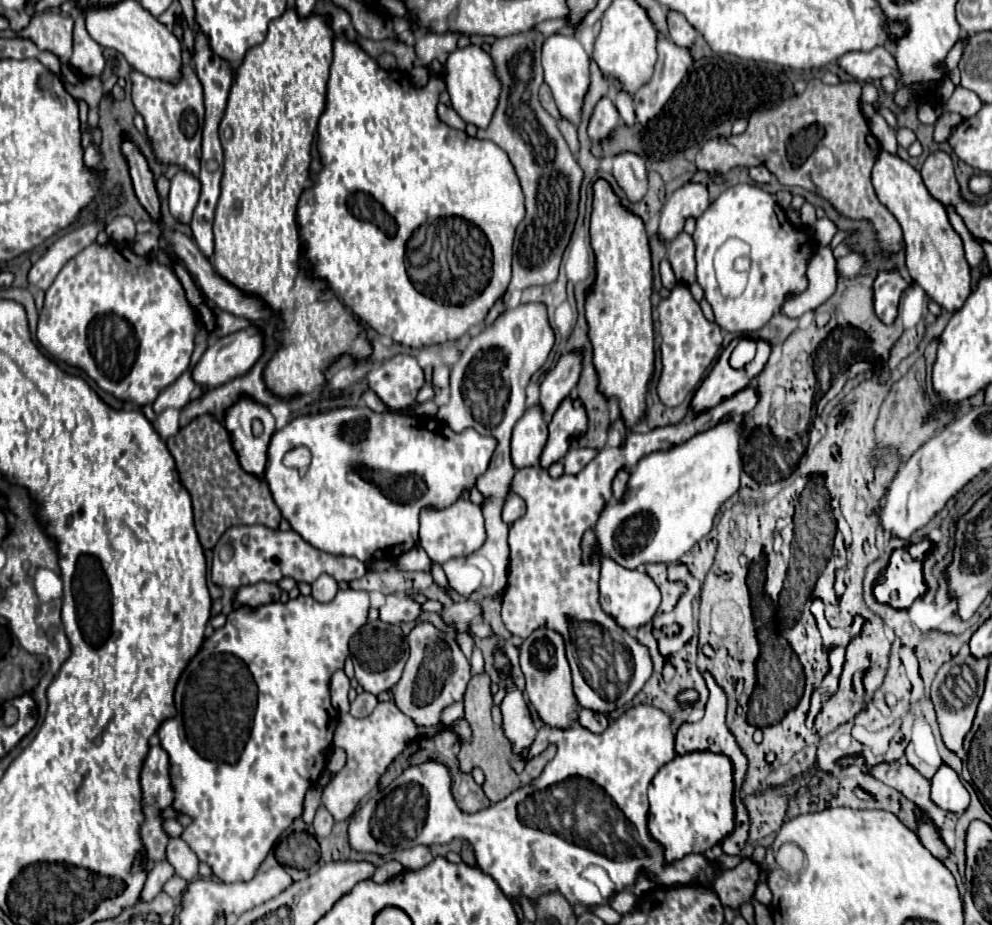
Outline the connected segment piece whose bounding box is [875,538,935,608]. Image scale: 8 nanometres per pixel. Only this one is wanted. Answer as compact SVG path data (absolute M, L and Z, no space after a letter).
M923 538L917 544L895 550L885 570L885 584L875 586L875 598L893 608L909 608L919 596L923 596L927 592L923 560L933 548L935 544Z

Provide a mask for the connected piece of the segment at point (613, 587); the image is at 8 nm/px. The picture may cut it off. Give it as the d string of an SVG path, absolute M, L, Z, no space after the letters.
M605 558L601 562L601 578L599 578L599 604L603 608L605 614L609 614L621 628L625 628L627 632L633 628L641 628L647 626L661 602L661 592L655 586L655 582L639 570L627 570L619 564L615 564L613 560Z

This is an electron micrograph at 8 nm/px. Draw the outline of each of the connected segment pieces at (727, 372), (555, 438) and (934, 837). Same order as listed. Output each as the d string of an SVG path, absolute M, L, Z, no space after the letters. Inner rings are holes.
M741 338L731 340L731 344L721 352L715 366L711 368L711 372L707 374L707 378L703 380L703 384L695 392L695 396L693 396L693 410L695 412L709 410L709 408L717 406L723 398L731 398L739 390L747 388L751 384L751 380L763 370L765 362L771 354L771 344L761 338L757 340L757 354L755 354L753 362L749 362L741 370L735 370L729 366L729 356L731 356L733 348L739 344L739 340Z
M565 398L549 422L549 440L541 454L541 466L549 468L553 462L561 460L569 450L571 440L577 438L579 434L585 434L585 430L587 430L585 408L583 406L575 408L573 400Z
M921 812L921 814L923 814L923 818L917 822L917 828L915 828L915 834L917 834L919 842L921 842L935 858L947 860L949 850L947 850L943 838L941 838L941 834L939 834L935 822L933 822L931 816L927 816L925 812Z

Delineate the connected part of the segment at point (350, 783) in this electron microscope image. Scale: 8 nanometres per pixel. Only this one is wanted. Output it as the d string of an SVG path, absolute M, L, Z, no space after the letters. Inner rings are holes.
M379 702L377 708L367 718L353 718L351 714L343 716L335 728L333 746L339 746L347 752L347 764L335 778L323 788L321 804L333 814L335 820L345 820L355 810L357 802L377 788L379 778L387 766L403 752L403 748L417 736L417 726L407 718L393 702Z

